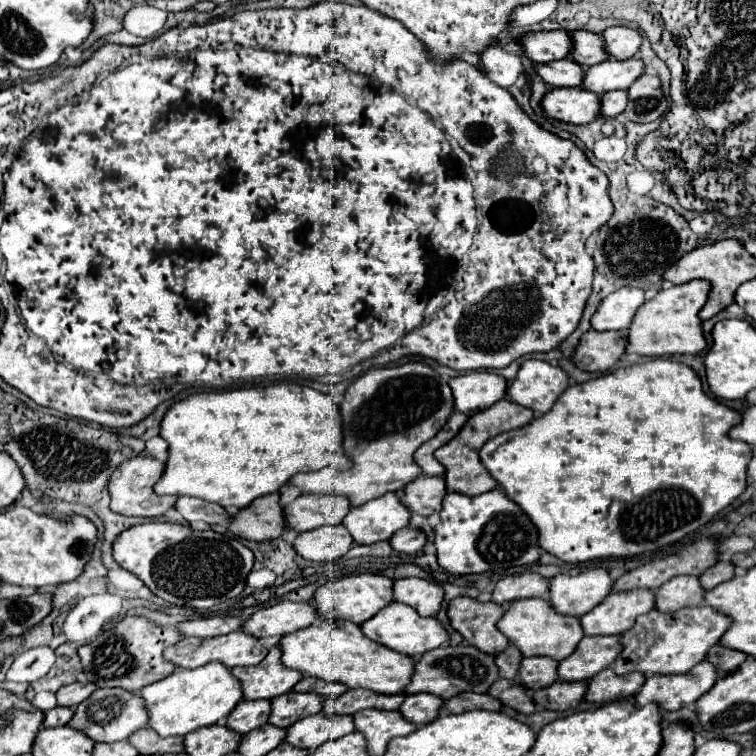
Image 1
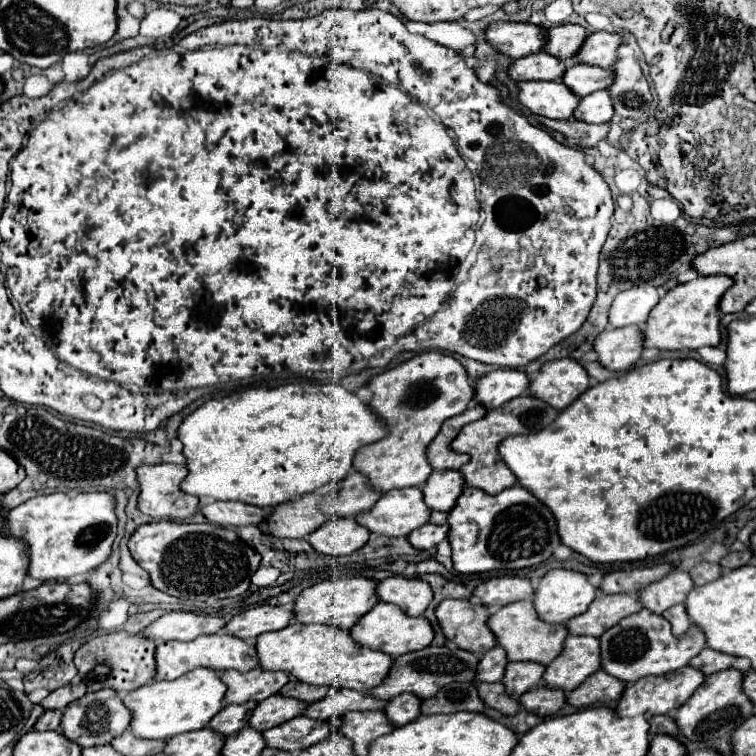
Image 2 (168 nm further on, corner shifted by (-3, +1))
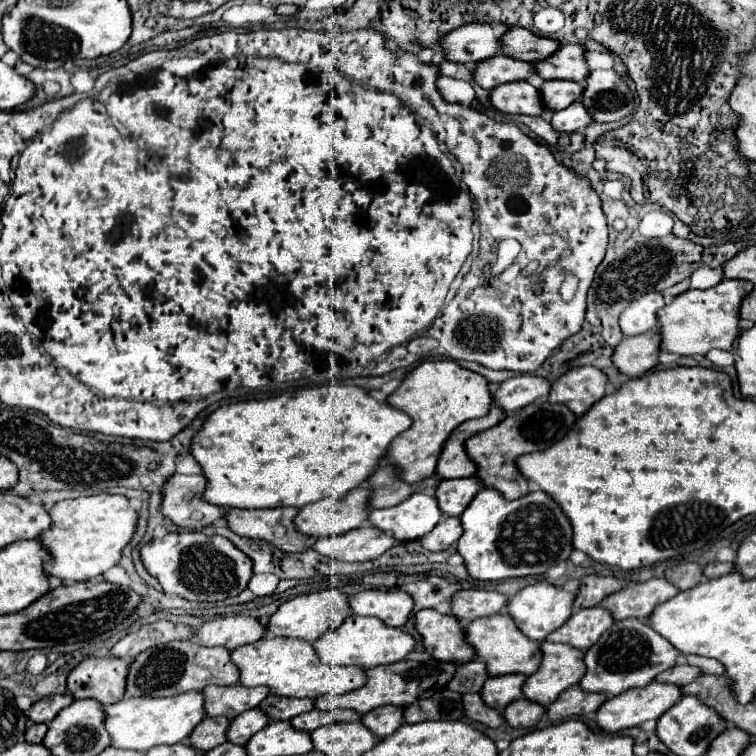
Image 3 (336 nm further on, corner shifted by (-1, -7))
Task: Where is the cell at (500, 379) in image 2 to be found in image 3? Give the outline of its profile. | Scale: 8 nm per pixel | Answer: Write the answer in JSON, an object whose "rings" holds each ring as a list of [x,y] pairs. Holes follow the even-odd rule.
{"rings":[[[517,375],[499,385],[493,393],[493,401],[505,413],[515,413],[521,407],[533,403],[537,397],[549,393],[549,381],[539,375]]]}

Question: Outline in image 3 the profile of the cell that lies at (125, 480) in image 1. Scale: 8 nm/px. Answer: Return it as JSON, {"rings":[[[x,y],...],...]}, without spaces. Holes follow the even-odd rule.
{"rings":[[[179,463],[175,475],[171,475],[161,487],[161,515],[171,519],[177,527],[189,531],[199,531],[219,521],[225,515],[227,507],[217,507],[201,499],[205,487],[202,468],[199,475],[185,475],[179,473],[177,467]]]}

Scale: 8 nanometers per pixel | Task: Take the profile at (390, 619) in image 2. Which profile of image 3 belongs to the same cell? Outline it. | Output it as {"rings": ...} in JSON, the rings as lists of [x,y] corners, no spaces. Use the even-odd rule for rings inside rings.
{"rings":[[[359,615],[347,617],[341,627],[327,631],[323,637],[319,637],[313,643],[317,655],[323,663],[361,665],[365,669],[403,661],[407,657],[407,653],[411,653],[415,649],[415,645],[417,645],[417,641],[407,631],[403,631],[399,627],[387,627],[381,619],[359,617]]]}

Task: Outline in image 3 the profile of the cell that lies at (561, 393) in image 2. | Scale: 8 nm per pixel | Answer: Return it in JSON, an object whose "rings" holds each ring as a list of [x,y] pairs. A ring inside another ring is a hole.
{"rings":[[[575,367],[563,373],[551,383],[549,403],[567,405],[577,417],[581,417],[593,403],[605,395],[607,377],[597,367]]]}

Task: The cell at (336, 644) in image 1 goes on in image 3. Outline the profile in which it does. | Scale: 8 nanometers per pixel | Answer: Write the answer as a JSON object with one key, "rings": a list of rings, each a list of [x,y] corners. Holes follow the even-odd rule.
{"rings":[[[265,637],[251,645],[243,645],[231,653],[231,661],[241,671],[241,685],[257,687],[267,685],[271,693],[283,697],[311,697],[317,699],[321,695],[333,693],[343,695],[357,691],[357,687],[365,685],[365,669],[351,665],[325,665],[319,663],[315,649],[311,643],[303,643],[303,639],[279,639]]]}

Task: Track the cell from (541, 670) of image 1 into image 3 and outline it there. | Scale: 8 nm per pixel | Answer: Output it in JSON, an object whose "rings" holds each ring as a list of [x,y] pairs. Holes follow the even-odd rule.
{"rings":[[[499,675],[489,677],[481,689],[481,695],[489,707],[503,711],[509,703],[523,695],[523,683],[527,681],[525,675]]]}

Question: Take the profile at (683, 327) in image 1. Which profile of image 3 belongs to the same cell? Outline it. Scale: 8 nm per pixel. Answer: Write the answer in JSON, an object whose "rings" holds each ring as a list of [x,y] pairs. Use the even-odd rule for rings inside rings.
{"rings":[[[723,279],[711,289],[689,289],[677,295],[669,305],[665,305],[659,315],[659,333],[661,333],[661,351],[677,355],[705,355],[709,349],[731,351],[737,339],[739,323],[739,305],[741,299],[751,293],[753,285],[739,279]]]}

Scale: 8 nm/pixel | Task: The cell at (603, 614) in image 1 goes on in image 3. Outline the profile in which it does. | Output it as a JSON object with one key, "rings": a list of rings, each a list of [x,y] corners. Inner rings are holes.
{"rings":[[[593,607],[593,609],[581,609],[573,613],[563,627],[547,635],[547,641],[551,643],[567,643],[571,647],[577,647],[581,651],[587,651],[601,635],[615,623],[611,611],[603,607]]]}

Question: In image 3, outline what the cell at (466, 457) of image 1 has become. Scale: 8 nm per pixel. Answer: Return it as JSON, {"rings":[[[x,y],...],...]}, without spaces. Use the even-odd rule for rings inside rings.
{"rings":[[[531,403],[523,409],[519,409],[513,415],[507,415],[499,425],[485,429],[483,433],[475,433],[467,439],[465,451],[473,463],[477,463],[475,477],[481,479],[485,487],[497,489],[505,499],[519,499],[523,497],[527,489],[527,479],[519,475],[515,467],[515,459],[519,455],[539,451],[549,447],[551,443],[559,441],[577,421],[577,417],[565,407],[565,405],[553,405],[553,403]]]}

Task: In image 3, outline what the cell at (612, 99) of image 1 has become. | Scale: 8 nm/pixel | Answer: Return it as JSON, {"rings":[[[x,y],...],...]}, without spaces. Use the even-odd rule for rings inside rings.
{"rings":[[[571,103],[571,107],[555,111],[549,119],[557,131],[565,131],[565,133],[585,131],[593,123],[591,113],[587,111],[587,107],[583,107],[583,103]]]}

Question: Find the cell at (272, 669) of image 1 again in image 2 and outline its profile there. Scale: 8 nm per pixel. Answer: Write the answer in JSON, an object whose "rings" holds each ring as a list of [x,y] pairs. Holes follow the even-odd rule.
{"rings":[[[251,669],[247,673],[239,671],[225,671],[221,673],[221,681],[227,685],[225,703],[247,703],[247,701],[263,701],[275,695],[287,681],[289,675],[283,671],[261,671]]]}

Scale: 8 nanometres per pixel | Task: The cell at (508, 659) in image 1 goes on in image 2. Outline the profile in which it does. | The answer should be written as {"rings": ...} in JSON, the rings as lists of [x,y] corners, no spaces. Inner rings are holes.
{"rings":[[[495,645],[493,649],[489,649],[481,659],[479,659],[479,665],[477,665],[477,673],[475,673],[475,683],[481,683],[481,681],[487,681],[487,683],[495,683],[495,681],[501,681],[503,679],[503,673],[505,673],[505,665],[507,665],[507,659],[505,659],[505,649]]]}

